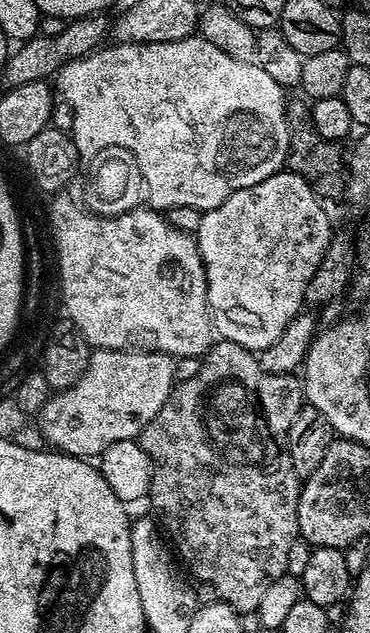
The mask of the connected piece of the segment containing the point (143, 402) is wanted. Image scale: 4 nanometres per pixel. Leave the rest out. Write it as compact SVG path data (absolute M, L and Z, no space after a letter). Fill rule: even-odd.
M92 349L92 358L88 361L86 371L82 375L82 379L78 379L78 383L74 383L68 389L61 389L53 392L45 403L44 408L38 414L38 428L40 436L45 442L48 441L53 450L61 453L68 453L71 457L82 457L85 459L99 458L100 454L106 451L106 447L110 447L119 441L130 441L139 438L140 432L146 427L146 423L150 423L150 419L154 419L154 415L158 415L158 411L162 411L162 407L166 403L166 399L172 394L176 380L176 362L166 353L141 353L139 351L129 351L126 349Z

